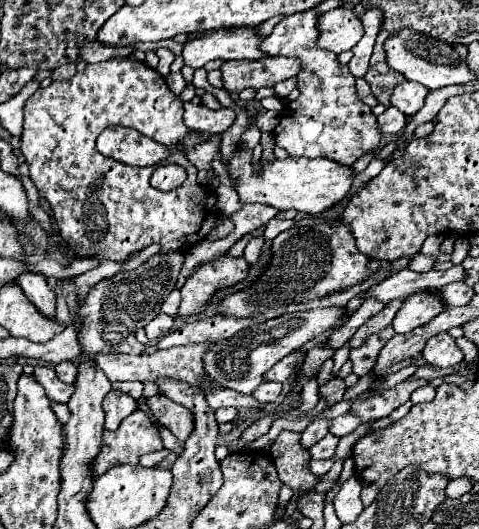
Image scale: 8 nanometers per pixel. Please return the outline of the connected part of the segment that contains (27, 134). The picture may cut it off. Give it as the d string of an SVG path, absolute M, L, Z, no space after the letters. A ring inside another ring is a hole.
M113 57L113 59L107 59L107 61L101 61L101 63L93 63L93 65L87 65L83 71L75 73L71 79L67 81L53 81L49 87L43 87L39 89L35 95L31 95L25 103L25 123L23 123L23 135L21 135L21 153L25 155L25 161L29 163L29 175L33 179L33 183L37 185L39 189L39 195L47 199L47 203L51 205L51 211L53 211L53 219L57 221L57 227L59 227L59 235L67 241L69 249L75 253L75 257L79 259L101 259L101 261L119 261L123 263L131 253L135 251L141 251L145 249L147 245L151 243L159 243L161 245L161 253L167 255L167 253L173 253L173 251L181 251L181 249L191 249L195 243L203 241L209 231L217 225L219 219L223 219L223 213L217 209L217 195L216 193L207 185L201 185L197 183L197 167L191 165L187 161L187 157L167 157L163 163L177 163L181 165L185 171L187 171L187 179L181 187L169 191L169 193L161 193L157 189L153 189L149 185L149 177L151 173L155 171L157 165L153 167L127 167L115 159L109 159L109 157L103 157L97 149L95 149L95 139L97 135L107 129L107 125L123 125L123 127L131 127L131 129L137 129L141 131L143 135L147 135L149 139L157 141L157 143L167 143L167 147L173 147L175 149L175 143L183 141L183 137L189 133L187 125L183 123L183 101L167 87L165 79L151 67L147 67L145 63L133 59L133 57Z

